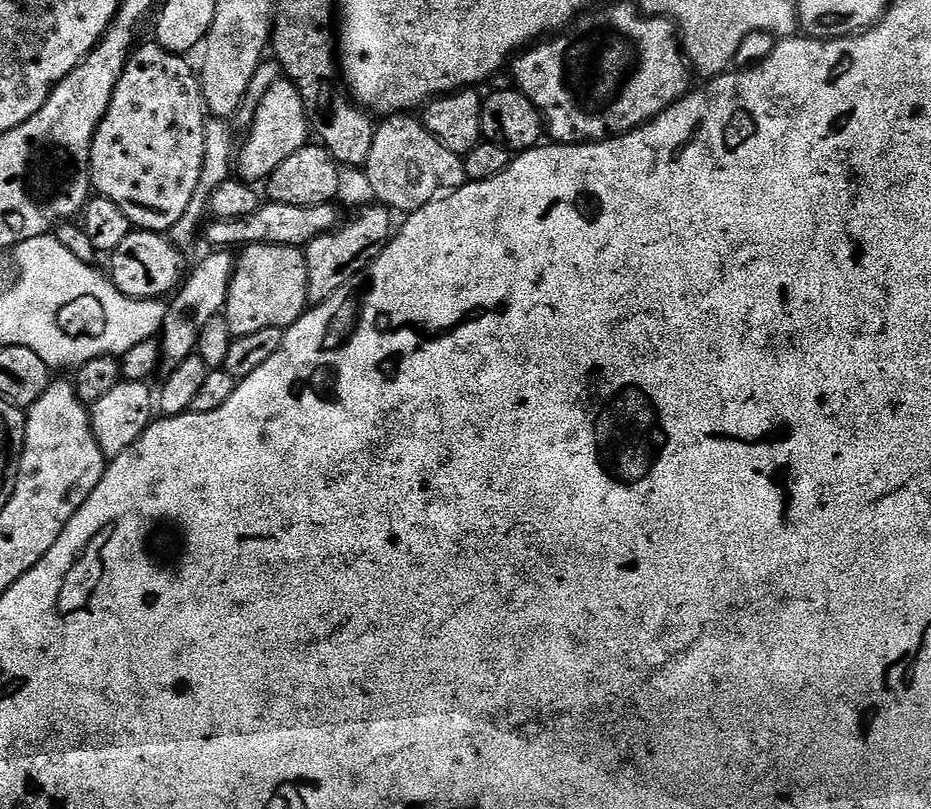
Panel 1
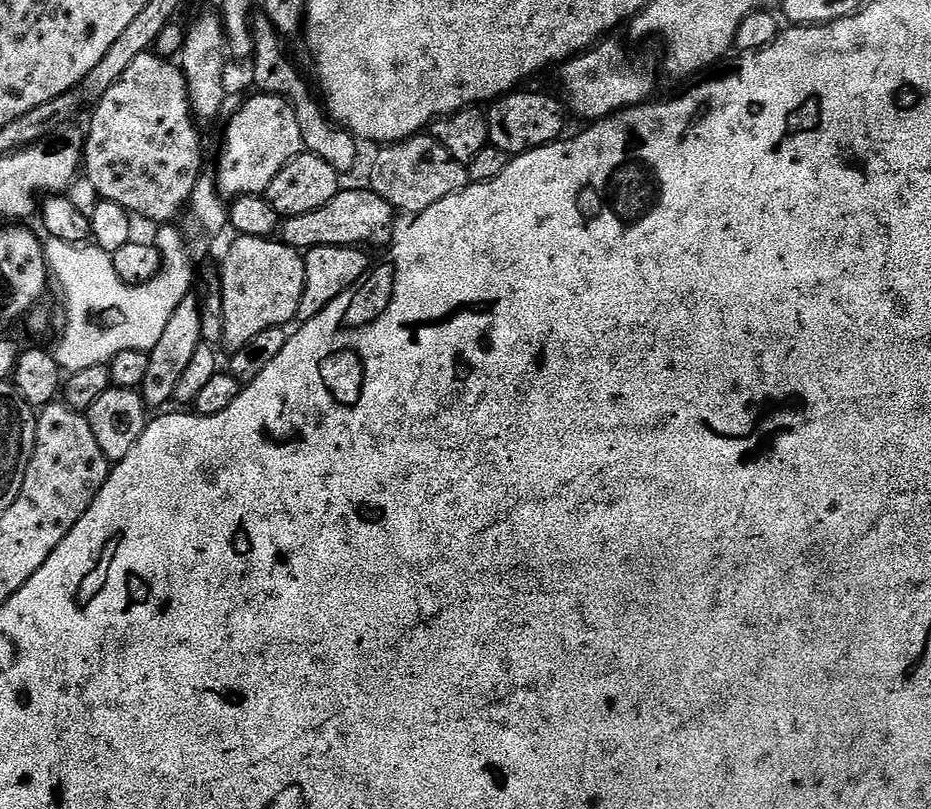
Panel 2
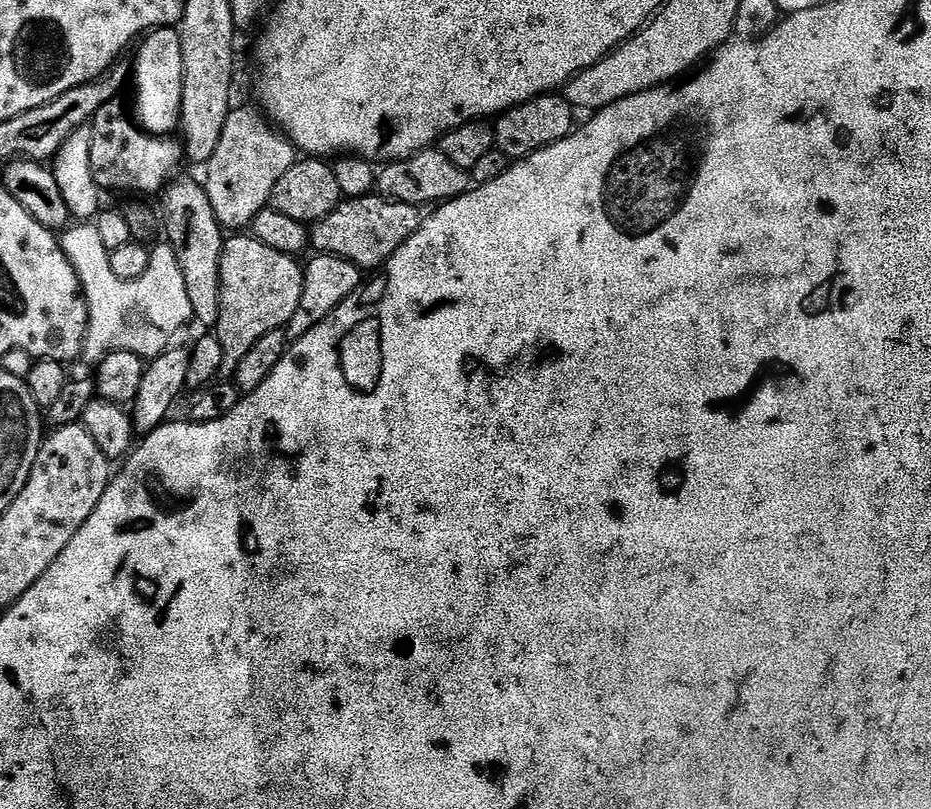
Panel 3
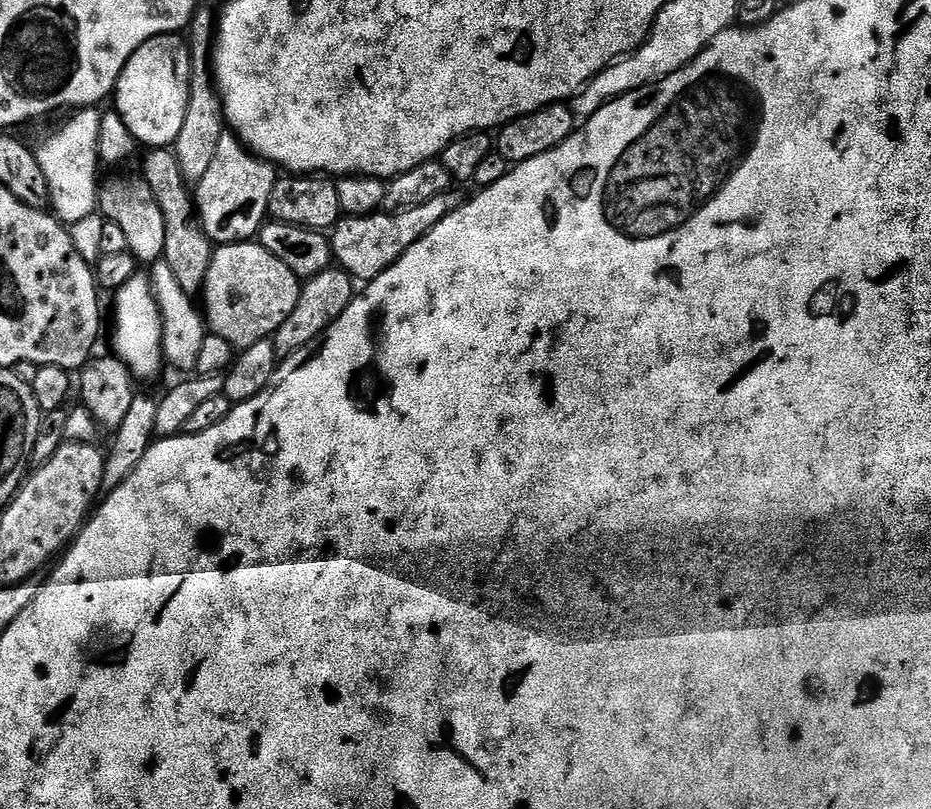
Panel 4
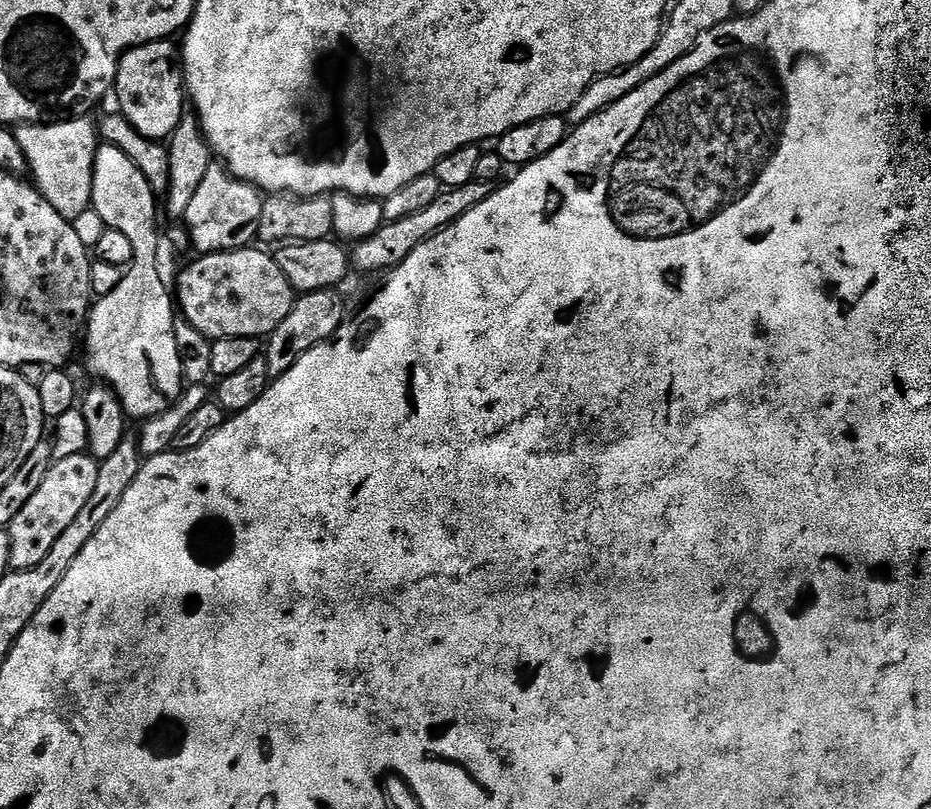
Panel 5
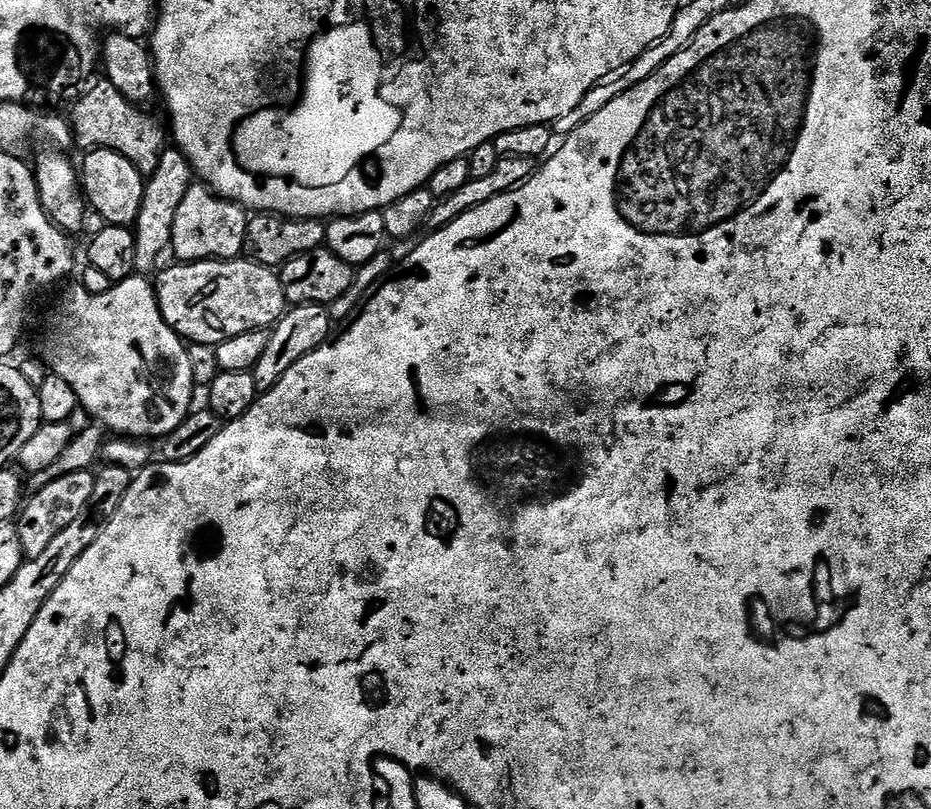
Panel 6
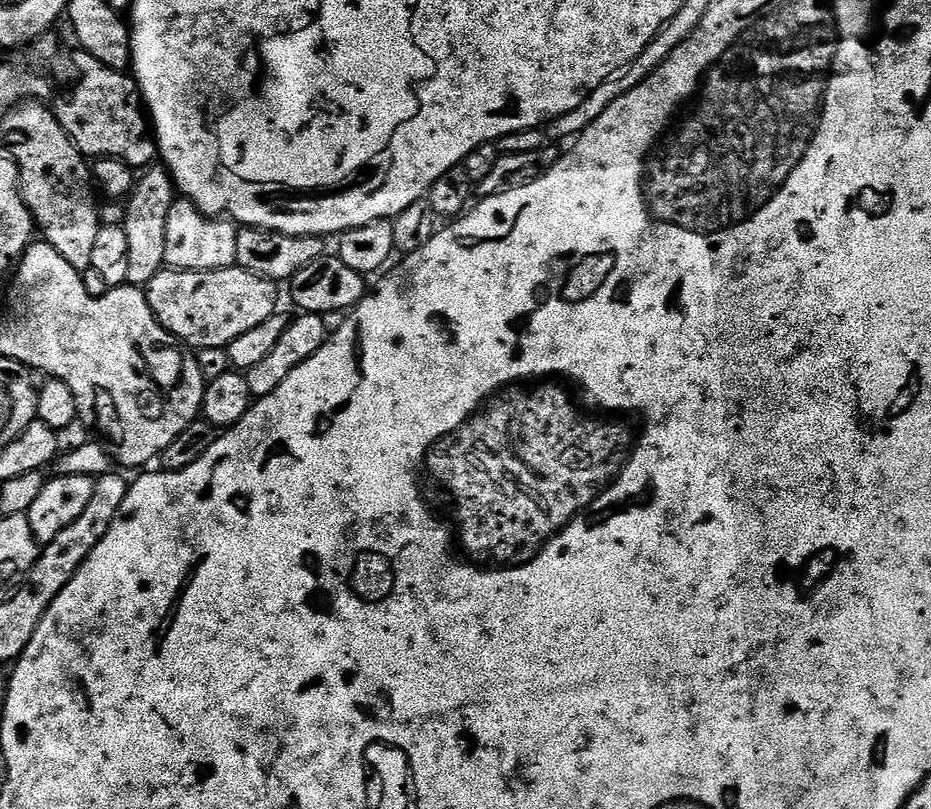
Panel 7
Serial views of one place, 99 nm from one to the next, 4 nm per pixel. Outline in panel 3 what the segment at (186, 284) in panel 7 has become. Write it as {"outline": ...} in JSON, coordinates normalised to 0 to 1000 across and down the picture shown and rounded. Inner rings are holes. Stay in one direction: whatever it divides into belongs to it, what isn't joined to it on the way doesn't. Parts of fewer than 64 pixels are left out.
{"outline":[[[249,289],[242,295],[236,320],[236,391],[230,407],[241,439],[236,454],[237,466],[252,466],[256,447],[269,438],[273,423],[286,413],[302,409],[311,393],[316,393],[316,383],[320,383],[320,373],[324,371],[325,352],[327,333],[319,318],[299,314],[299,309],[290,309],[290,304],[281,304],[281,299],[277,299],[270,289]]]}

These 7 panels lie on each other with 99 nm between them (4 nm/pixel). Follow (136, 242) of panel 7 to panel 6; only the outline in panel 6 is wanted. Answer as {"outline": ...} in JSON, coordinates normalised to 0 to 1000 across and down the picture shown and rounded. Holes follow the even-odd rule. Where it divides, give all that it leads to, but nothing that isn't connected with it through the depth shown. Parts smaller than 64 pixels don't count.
{"outline":[[[177,185],[172,193],[168,214],[158,219],[153,260],[148,262],[148,269],[144,278],[146,298],[148,299],[147,337],[159,339],[159,335],[171,324],[172,315],[184,308],[187,269],[191,266],[191,255],[195,255],[195,245],[200,245],[200,235],[204,235],[207,225],[206,201],[198,194],[198,189],[192,185]]]}

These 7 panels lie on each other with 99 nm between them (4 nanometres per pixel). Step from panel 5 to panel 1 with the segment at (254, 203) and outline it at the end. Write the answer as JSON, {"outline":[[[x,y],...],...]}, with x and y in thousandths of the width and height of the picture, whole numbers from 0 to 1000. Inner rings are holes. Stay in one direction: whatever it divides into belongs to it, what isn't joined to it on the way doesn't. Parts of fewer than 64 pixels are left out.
{"outline":[[[308,96],[296,99],[290,111],[286,111],[286,121],[281,121],[281,131],[271,140],[269,152],[271,159],[256,183],[256,213],[266,225],[287,224],[294,209],[303,205],[311,190],[320,190],[320,185],[324,185],[333,173],[331,137],[327,135],[320,111]]]}

